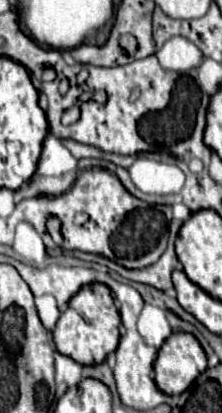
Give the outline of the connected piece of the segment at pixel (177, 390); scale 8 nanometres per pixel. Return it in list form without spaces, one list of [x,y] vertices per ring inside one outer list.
[[[176,332],[158,350],[154,362],[156,386],[168,394],[182,394],[206,370],[206,354],[192,334]]]

